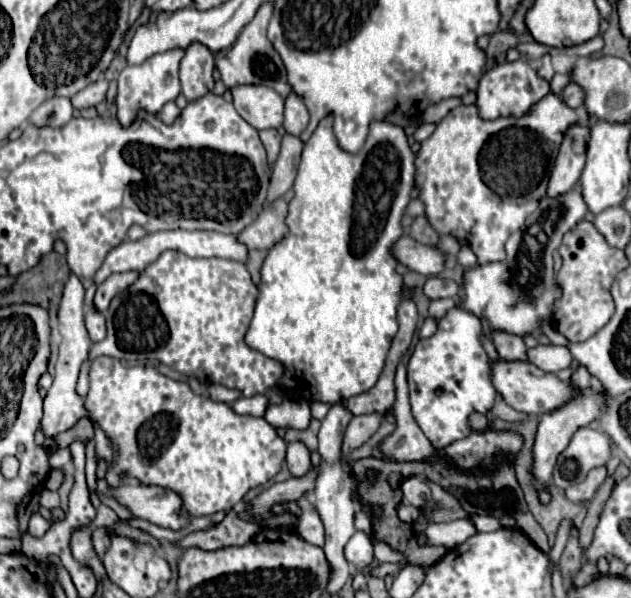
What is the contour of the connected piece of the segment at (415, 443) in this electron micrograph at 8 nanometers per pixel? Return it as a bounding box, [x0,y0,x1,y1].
[379,364,435,462]

